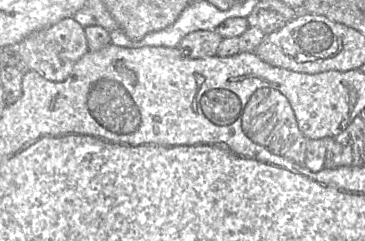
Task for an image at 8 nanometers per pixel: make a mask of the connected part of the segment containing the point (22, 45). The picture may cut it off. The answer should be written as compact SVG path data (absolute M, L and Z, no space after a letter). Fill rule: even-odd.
M73 17L30 34L17 45L24 69L36 71L45 79L61 82L71 73L74 64L89 51L85 29Z

